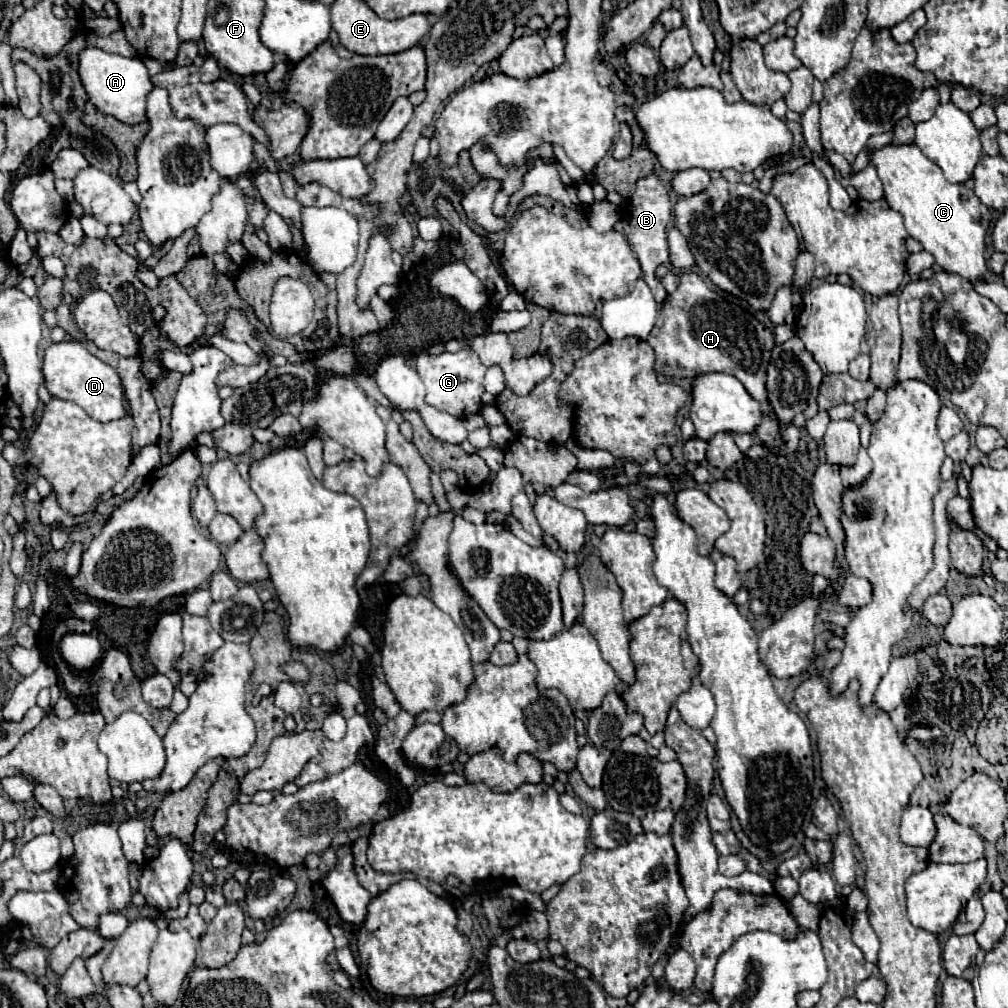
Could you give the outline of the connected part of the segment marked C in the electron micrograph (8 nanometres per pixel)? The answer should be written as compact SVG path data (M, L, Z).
M887 144L885 148L871 152L869 158L883 182L887 204L901 212L909 236L933 254L935 264L949 274L967 278L973 284L985 282L985 274L989 274L985 260L985 234L991 226L991 212L987 206L981 206L973 190L963 184L947 182L941 168L925 158L915 144Z

